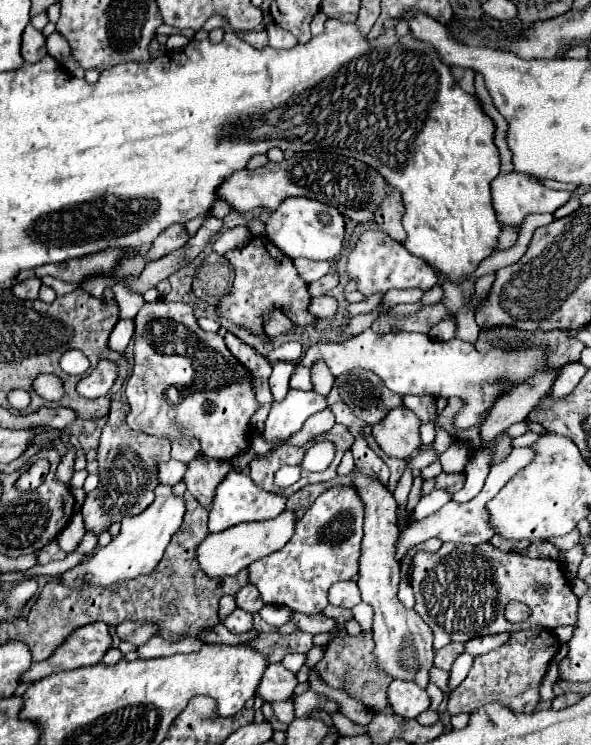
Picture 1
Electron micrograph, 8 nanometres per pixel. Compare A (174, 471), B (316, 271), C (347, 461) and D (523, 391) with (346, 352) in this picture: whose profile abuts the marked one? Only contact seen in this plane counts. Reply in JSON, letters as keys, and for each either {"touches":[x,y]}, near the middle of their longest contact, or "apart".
{"A":"apart","B":"apart","C":"apart","D":{"touches":[509,391]}}

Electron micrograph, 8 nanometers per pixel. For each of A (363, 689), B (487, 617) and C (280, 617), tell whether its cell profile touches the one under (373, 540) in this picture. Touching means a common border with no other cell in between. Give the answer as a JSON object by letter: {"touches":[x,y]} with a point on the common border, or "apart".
{"A":{"touches":[373,658]},"B":{"touches":[427,625]},"C":"apart"}

